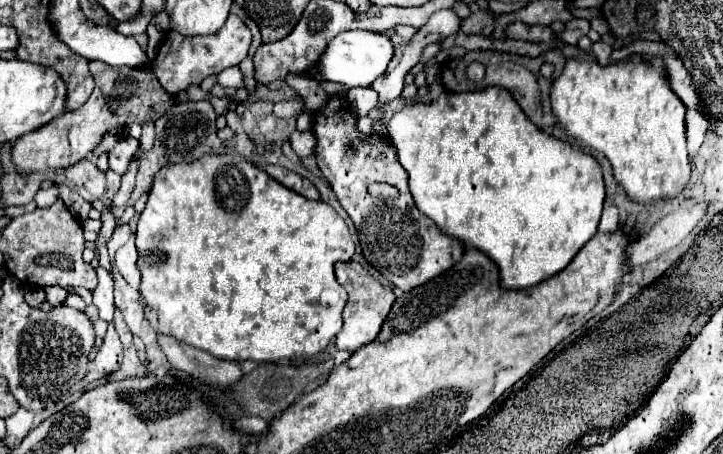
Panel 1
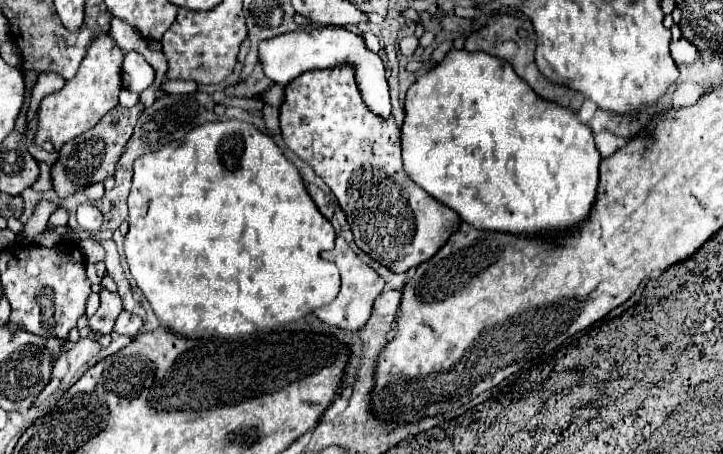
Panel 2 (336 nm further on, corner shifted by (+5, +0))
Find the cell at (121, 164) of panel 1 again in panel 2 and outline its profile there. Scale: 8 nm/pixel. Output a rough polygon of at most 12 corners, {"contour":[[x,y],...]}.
{"contour":[[142,104],[112,108],[66,142],[52,166],[60,198],[104,182]]}

